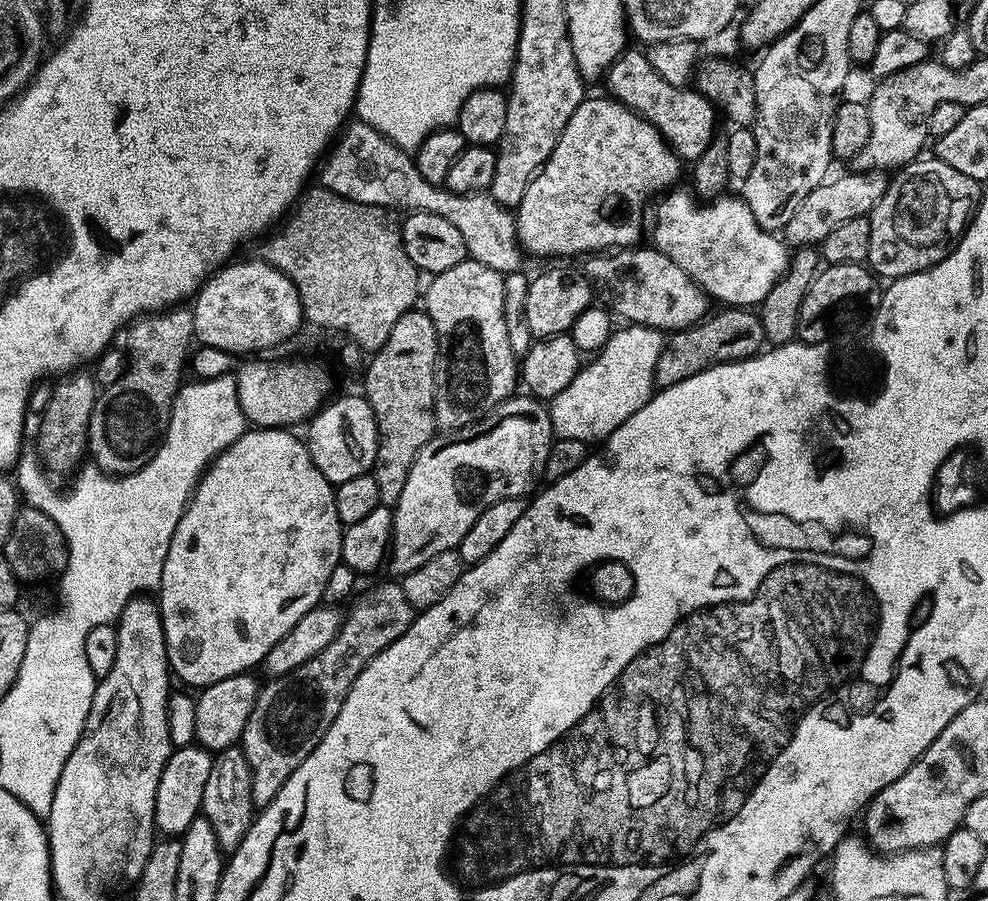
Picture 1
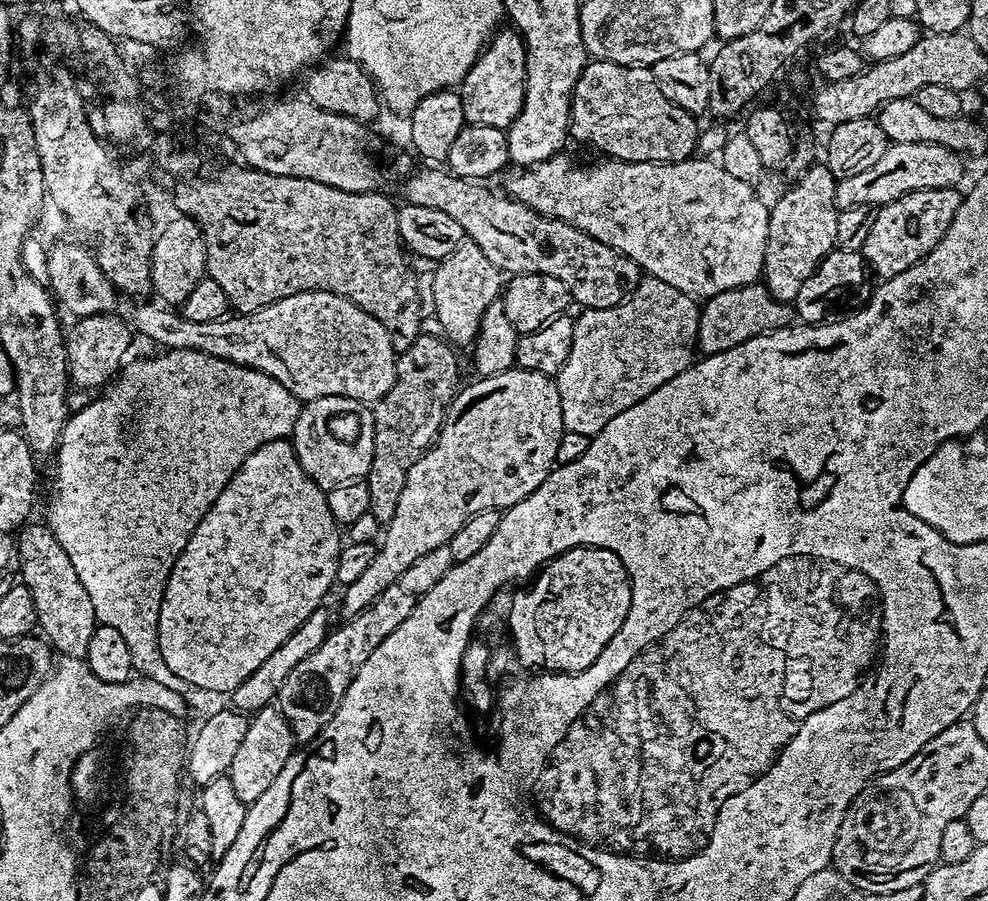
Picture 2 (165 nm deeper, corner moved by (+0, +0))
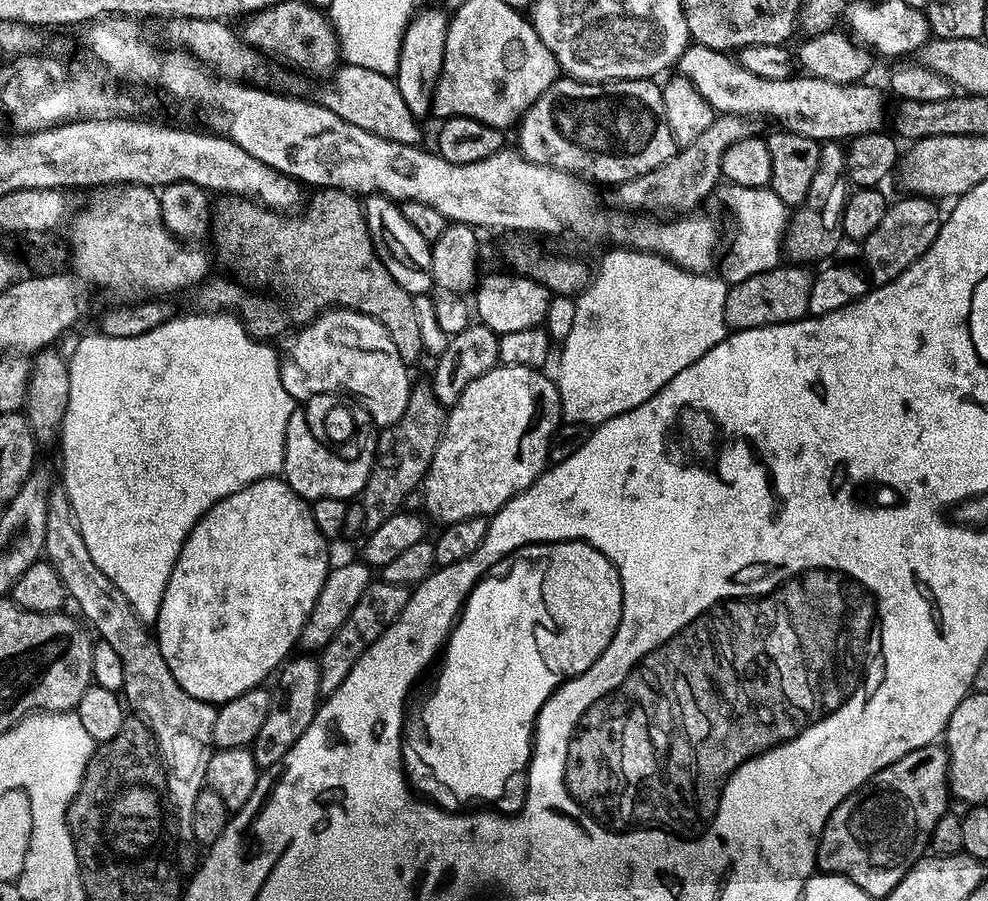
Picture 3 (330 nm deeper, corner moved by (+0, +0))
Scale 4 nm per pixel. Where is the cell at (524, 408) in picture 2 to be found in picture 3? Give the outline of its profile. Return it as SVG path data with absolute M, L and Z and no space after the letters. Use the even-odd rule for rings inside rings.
M506 364L484 372L474 378L466 390L462 390L447 413L434 458L422 481L424 504L428 507L429 517L432 515L440 520L441 525L475 516L491 517L519 492L526 491L545 471L549 463L548 444L562 423L562 413L556 381L551 375L544 374L534 368Z

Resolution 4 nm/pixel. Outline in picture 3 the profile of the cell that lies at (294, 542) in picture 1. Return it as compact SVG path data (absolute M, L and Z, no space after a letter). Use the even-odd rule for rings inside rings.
M283 478L259 480L230 494L225 500L219 500L196 523L194 530L186 538L186 542L174 562L170 582L166 582L166 590L162 594L162 604L154 618L156 641L162 650L162 658L166 658L166 666L170 666L170 674L174 674L178 686L182 686L182 690L186 690L186 694L217 706L225 704L227 700L238 698L238 694L246 694L246 690L261 687L265 683L264 679L272 671L273 675L289 659L290 653L293 651L291 648L297 647L300 632L314 608L315 599L318 598L323 583L326 582L330 569L328 548L330 548L329 541L325 540L323 534L318 530L309 501L302 499Z

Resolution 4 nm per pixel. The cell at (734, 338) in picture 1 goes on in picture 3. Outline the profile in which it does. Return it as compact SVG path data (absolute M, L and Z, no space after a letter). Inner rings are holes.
M784 262L762 274L754 274L742 282L731 285L726 294L724 323L729 329L739 330L761 328L767 324L789 324L805 319L809 315L813 273L807 272L804 268L807 267L796 262Z

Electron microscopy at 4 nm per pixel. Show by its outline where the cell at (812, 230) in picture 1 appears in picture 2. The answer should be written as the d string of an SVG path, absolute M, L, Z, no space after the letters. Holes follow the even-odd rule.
M898 142L889 143L886 154L862 170L862 174L854 174L845 180L836 181L836 206L866 206L877 209L894 202L914 190L938 190L939 188L956 188L964 176L964 164L961 153L946 150L946 146L938 146L930 142Z

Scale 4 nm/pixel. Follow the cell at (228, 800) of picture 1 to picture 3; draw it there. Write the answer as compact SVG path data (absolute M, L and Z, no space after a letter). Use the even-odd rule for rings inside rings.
M293 655L279 669L280 685L274 688L272 705L266 714L266 722L262 722L262 730L258 730L250 745L256 759L256 767L261 770L272 770L279 765L290 750L290 746L294 746L294 742L302 738L306 726L310 726L322 700L319 663L311 655L299 655Z

